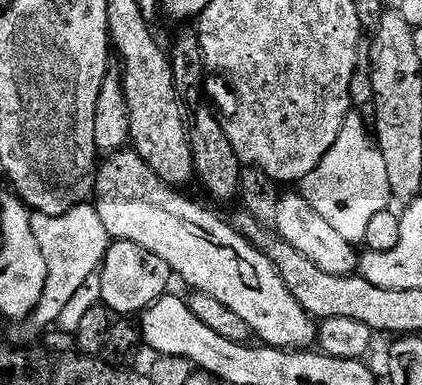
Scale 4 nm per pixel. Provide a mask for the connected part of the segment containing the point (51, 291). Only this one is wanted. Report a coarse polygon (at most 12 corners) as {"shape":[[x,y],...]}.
{"shape":[[96,205],[30,222],[49,275],[27,325],[44,332],[100,271]]}

